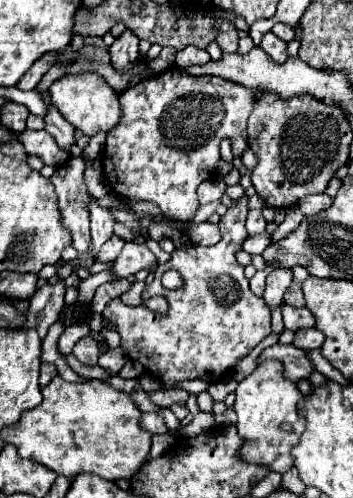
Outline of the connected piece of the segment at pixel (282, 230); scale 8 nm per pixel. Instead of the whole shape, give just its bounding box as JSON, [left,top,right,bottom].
[272,205,304,242]

